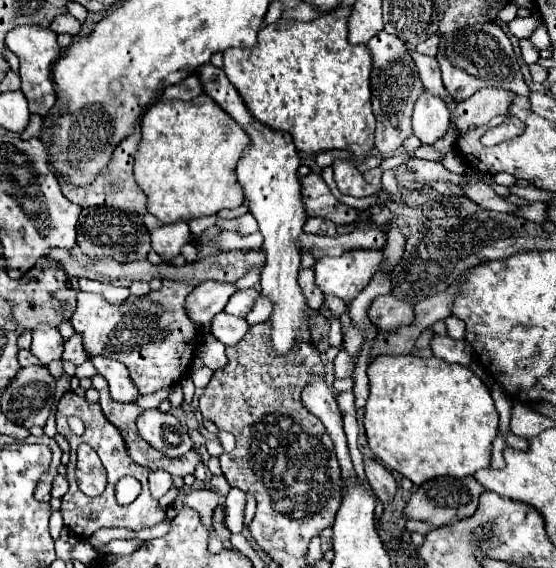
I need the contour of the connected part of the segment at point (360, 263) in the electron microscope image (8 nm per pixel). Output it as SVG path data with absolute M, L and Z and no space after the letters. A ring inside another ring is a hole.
M365 249L365 251L347 251L339 257L321 257L315 263L315 281L319 289L325 295L335 295L341 297L345 303L351 303L371 281L375 271L379 269L383 261L383 253L375 249Z

